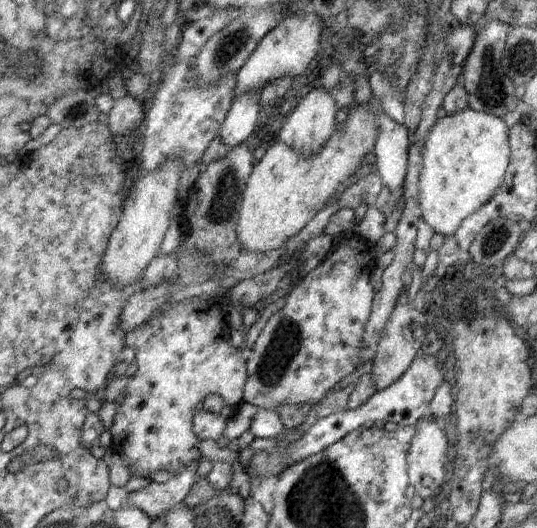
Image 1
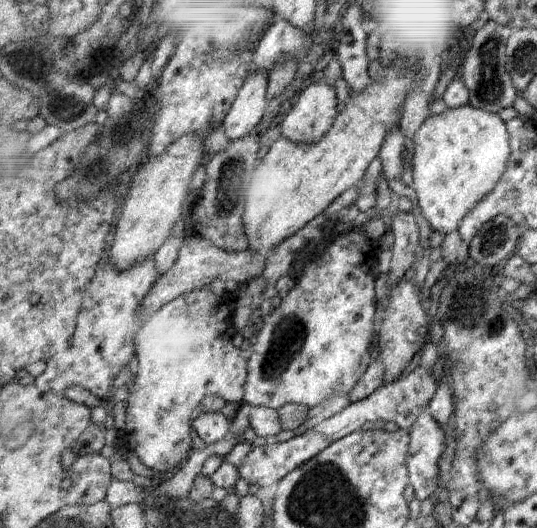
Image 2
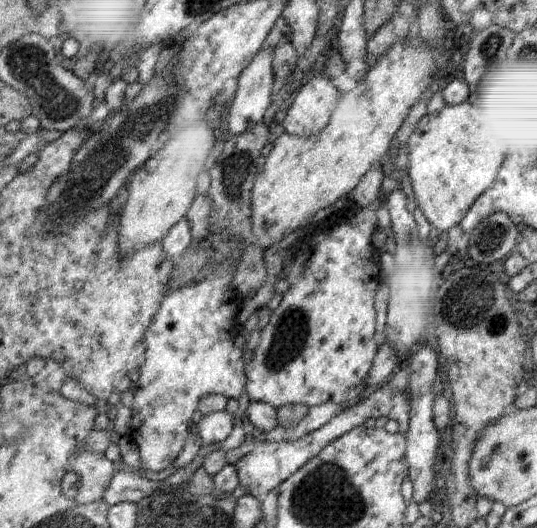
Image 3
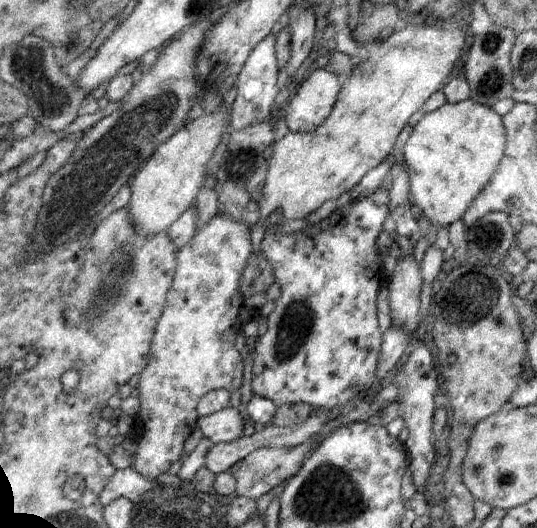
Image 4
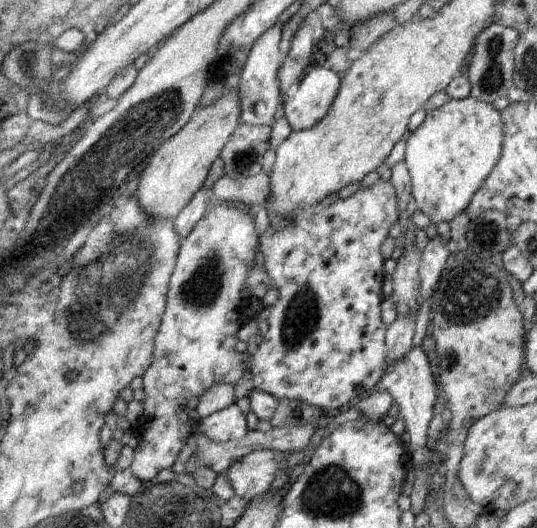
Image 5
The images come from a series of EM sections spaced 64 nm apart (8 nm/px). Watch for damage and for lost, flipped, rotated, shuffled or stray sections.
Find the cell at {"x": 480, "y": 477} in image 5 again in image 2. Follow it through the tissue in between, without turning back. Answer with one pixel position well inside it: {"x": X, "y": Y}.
{"x": 517, "y": 460}

